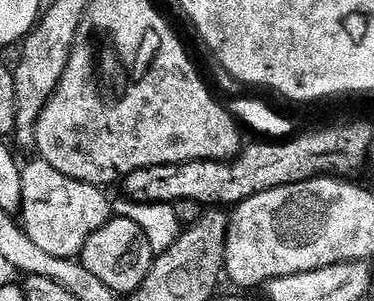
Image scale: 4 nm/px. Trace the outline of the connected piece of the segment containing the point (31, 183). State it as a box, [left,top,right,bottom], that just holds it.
[21,157,113,259]

